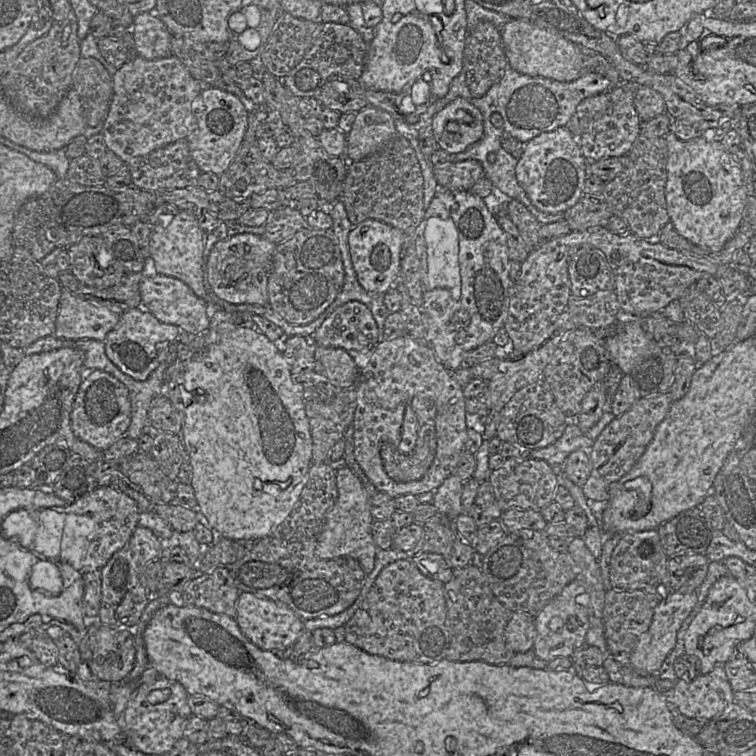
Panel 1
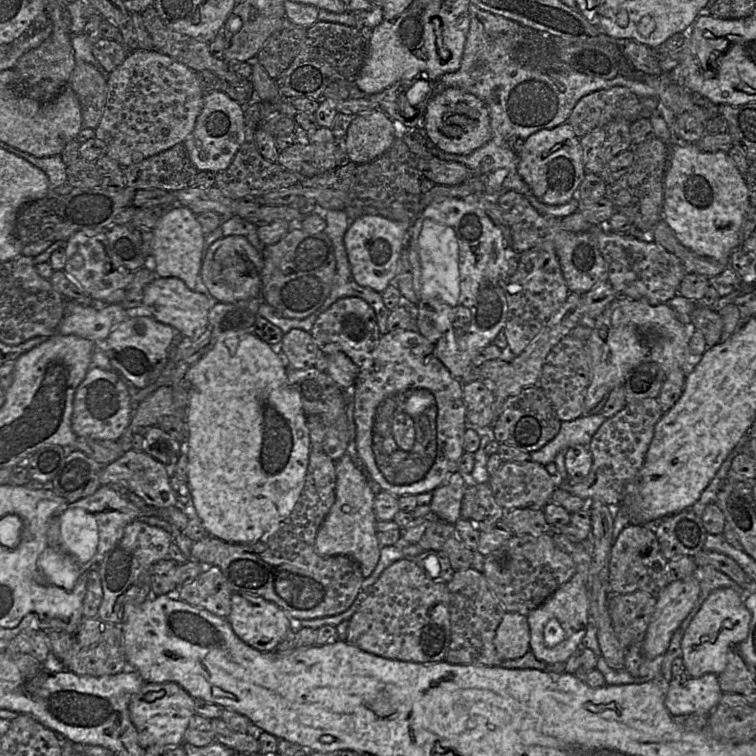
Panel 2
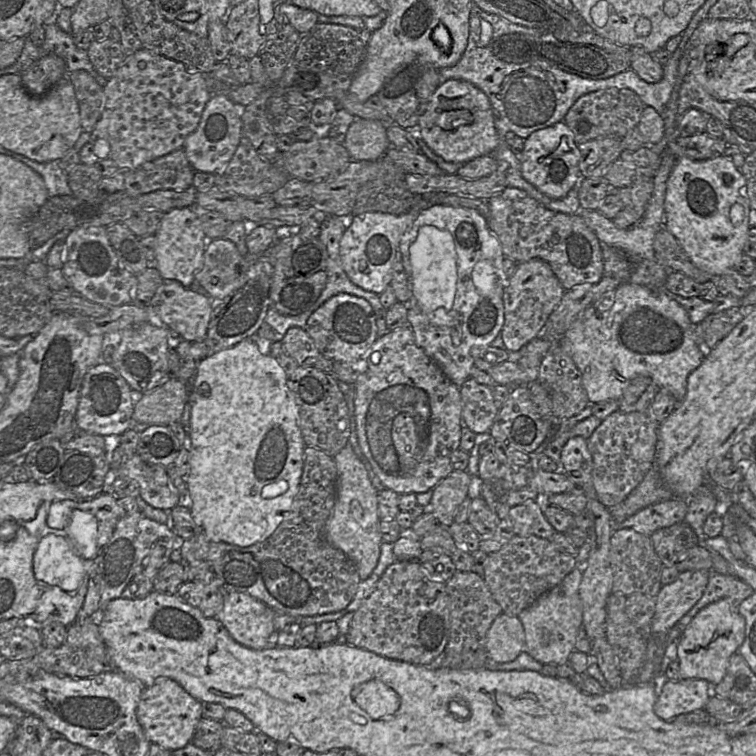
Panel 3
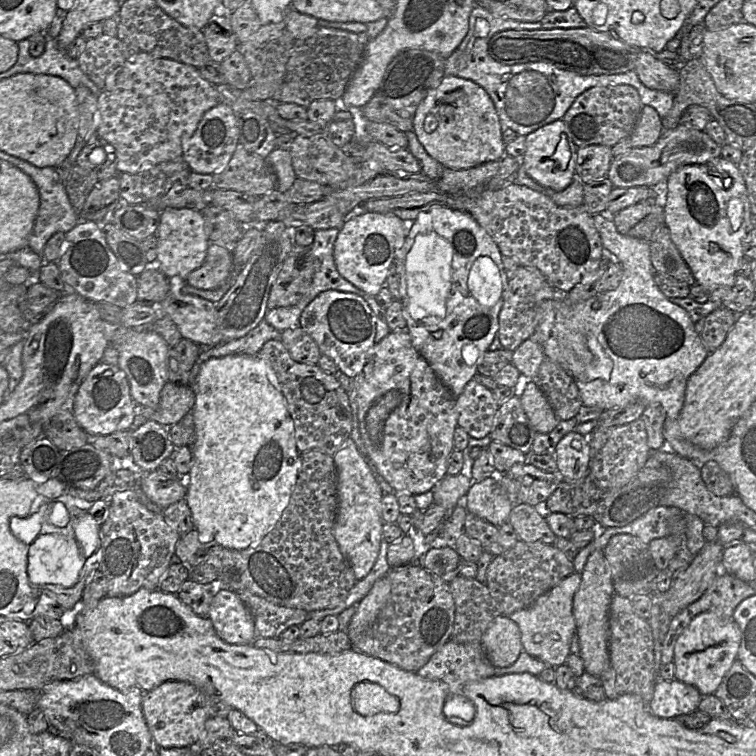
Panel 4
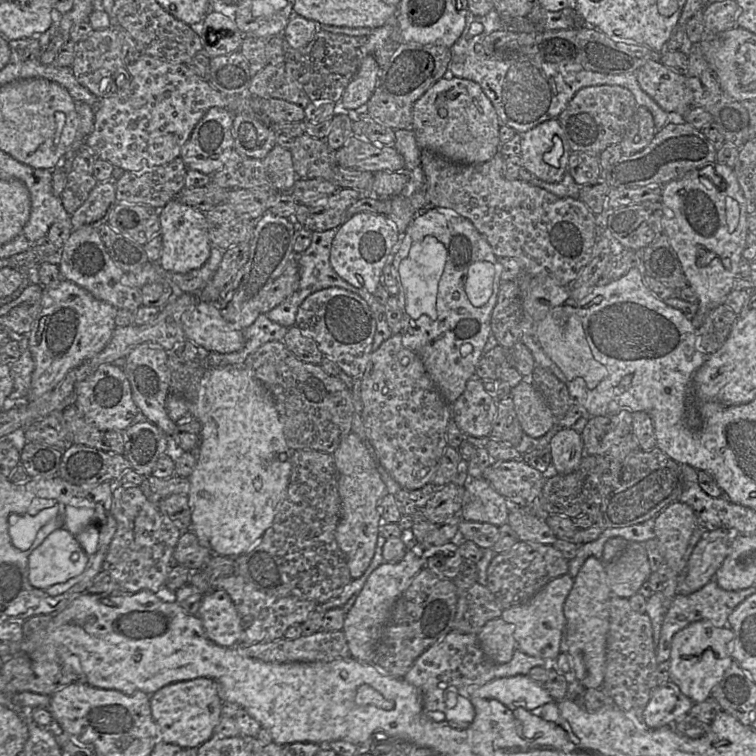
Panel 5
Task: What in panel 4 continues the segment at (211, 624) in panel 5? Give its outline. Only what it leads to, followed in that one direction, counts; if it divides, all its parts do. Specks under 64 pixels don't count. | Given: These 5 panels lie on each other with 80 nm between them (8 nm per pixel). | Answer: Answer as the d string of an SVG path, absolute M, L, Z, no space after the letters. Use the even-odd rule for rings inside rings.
M223 589L214 595L208 619L228 644L253 644L256 639L253 616L235 591Z

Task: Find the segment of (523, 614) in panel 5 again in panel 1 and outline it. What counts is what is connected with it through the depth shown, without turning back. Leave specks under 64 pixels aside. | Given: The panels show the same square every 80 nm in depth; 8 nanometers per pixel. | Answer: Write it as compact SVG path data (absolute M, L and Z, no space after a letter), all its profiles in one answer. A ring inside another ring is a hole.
M575 579L553 598L534 618L536 637L533 650L549 663L559 657L571 657L585 643L590 624L590 597L579 579Z

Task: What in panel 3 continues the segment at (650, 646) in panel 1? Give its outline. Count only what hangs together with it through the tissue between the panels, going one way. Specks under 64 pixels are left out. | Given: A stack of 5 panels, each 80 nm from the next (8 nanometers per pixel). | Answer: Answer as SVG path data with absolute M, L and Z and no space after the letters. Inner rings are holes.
M707 569L689 570L680 573L672 583L662 586L655 598L655 613L650 623L652 633L669 633L701 598L708 579Z

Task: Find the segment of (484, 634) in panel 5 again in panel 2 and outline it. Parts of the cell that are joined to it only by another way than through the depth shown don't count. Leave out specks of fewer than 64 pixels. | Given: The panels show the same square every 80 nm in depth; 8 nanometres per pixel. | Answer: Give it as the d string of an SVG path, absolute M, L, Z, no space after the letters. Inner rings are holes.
M506 612L496 630L494 645L503 660L524 656L530 650L530 628L527 616Z

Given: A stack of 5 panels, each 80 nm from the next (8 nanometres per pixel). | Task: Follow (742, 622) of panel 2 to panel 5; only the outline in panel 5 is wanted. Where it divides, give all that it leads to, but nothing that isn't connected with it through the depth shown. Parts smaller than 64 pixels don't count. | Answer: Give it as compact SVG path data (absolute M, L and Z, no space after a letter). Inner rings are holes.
M708 620L689 624L673 638L669 659L670 681L694 704L705 701L734 662L731 657L733 640L734 632L728 626L717 628Z

